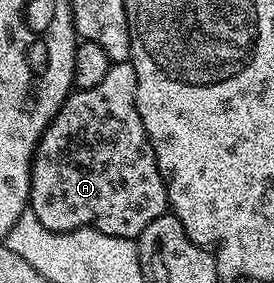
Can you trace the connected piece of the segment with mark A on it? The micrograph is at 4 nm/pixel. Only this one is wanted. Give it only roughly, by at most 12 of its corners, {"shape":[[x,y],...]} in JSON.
{"shape":[[112,63],[31,163],[45,229],[138,240],[167,186]]}

